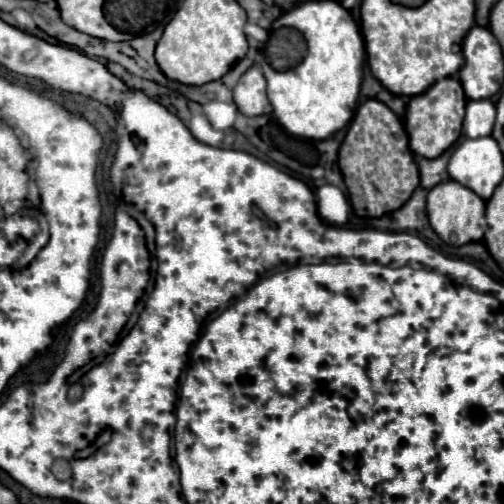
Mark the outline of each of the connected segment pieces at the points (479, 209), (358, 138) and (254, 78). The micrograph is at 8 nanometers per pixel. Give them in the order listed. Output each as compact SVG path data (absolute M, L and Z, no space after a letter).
M446 180L442 184L436 184L428 192L426 212L428 212L430 226L434 228L434 232L446 244L462 246L462 244L468 244L468 242L480 242L482 236L484 236L484 230L486 230L486 202L476 192L472 192L470 188L462 186L456 180Z
M372 98L360 104L340 146L338 164L346 180L352 208L358 216L380 218L398 210L420 184L418 166L410 152L408 134L400 118L384 102Z
M258 66L248 68L234 88L234 102L238 110L246 116L260 116L270 112L270 102L266 96L266 80Z

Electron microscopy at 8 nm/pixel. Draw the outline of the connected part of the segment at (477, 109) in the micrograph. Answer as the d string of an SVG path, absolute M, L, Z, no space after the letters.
M468 100L464 134L468 138L488 136L492 126L494 126L494 104L490 100Z

